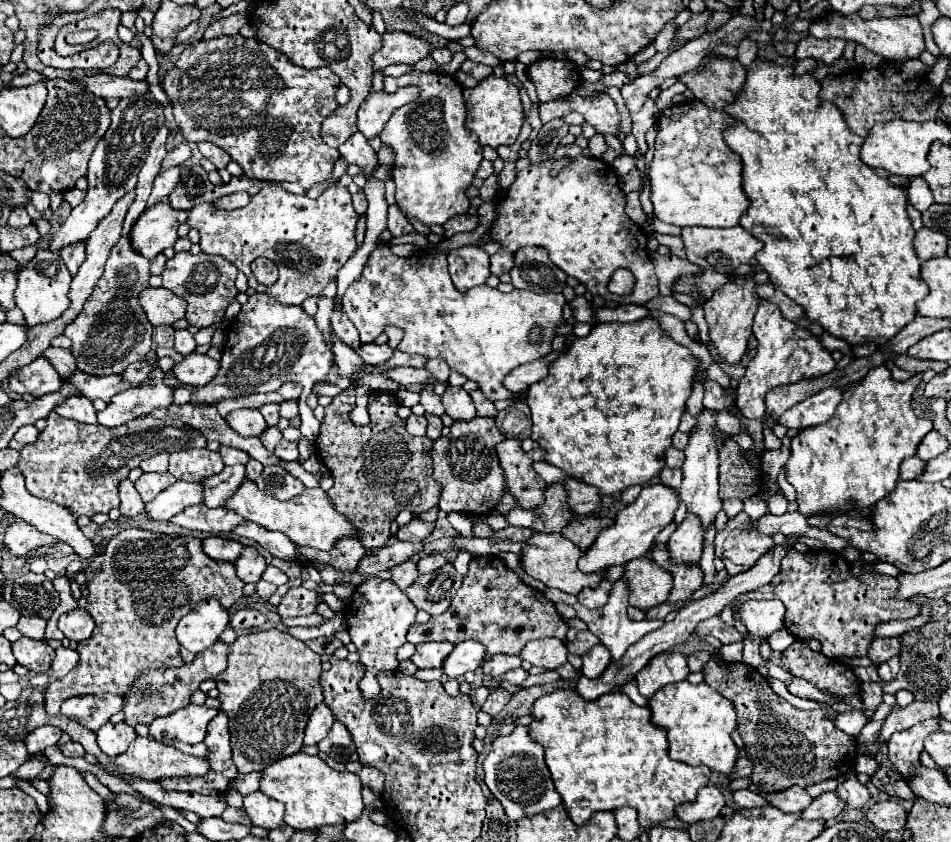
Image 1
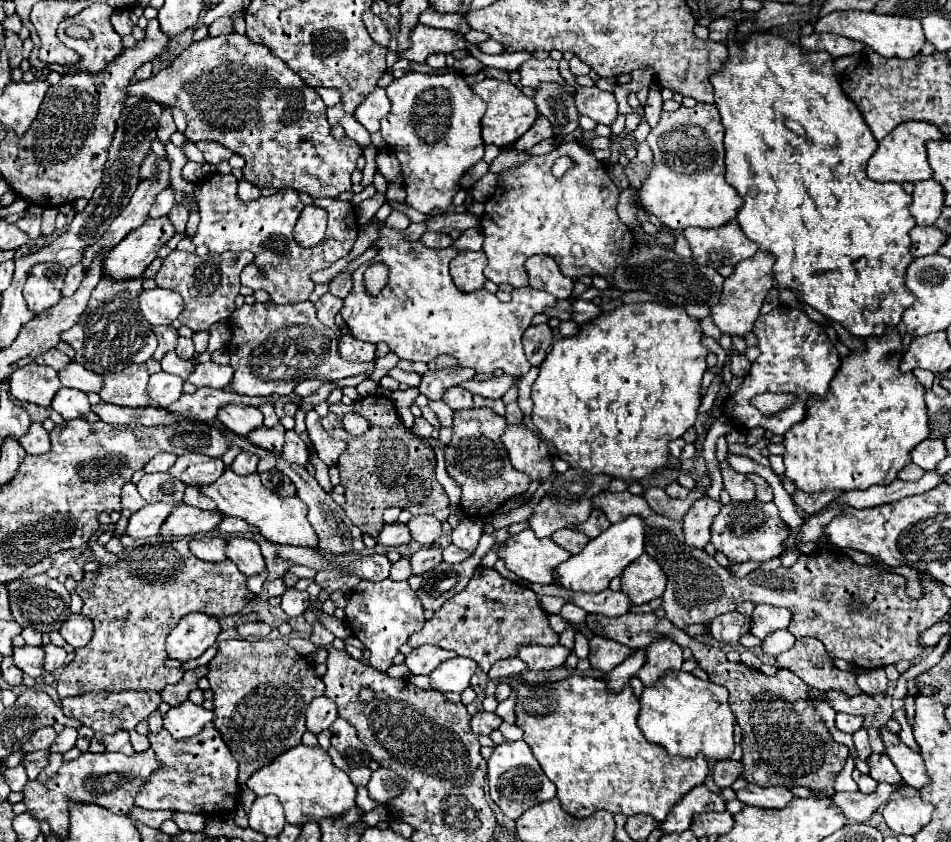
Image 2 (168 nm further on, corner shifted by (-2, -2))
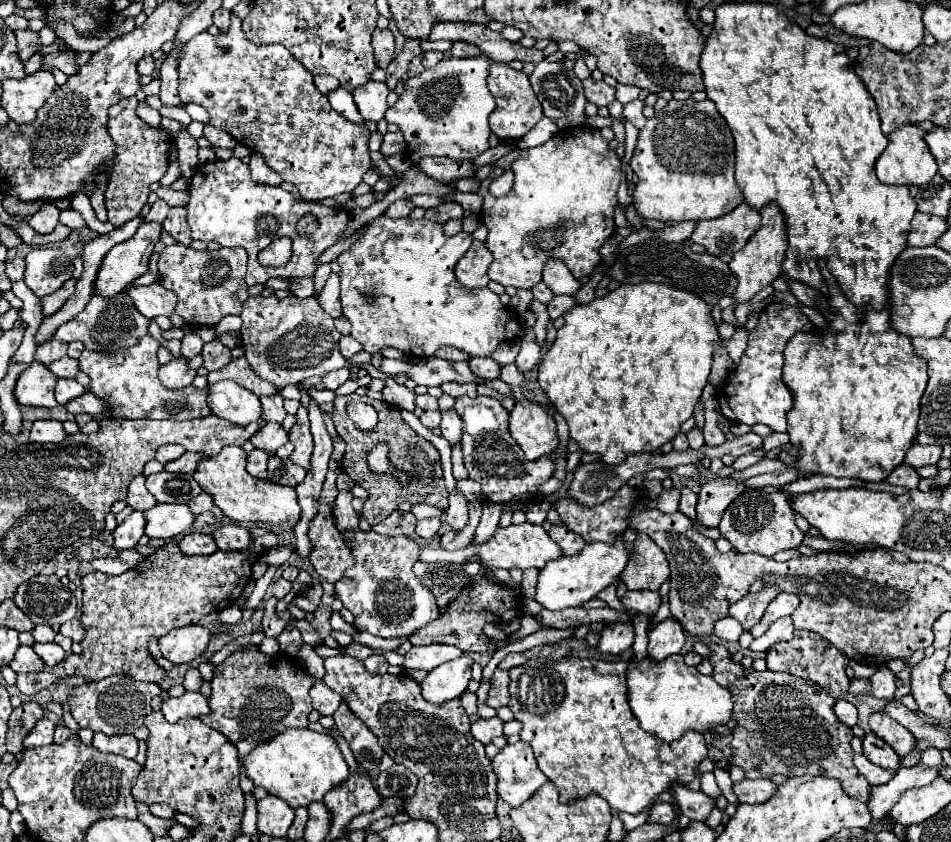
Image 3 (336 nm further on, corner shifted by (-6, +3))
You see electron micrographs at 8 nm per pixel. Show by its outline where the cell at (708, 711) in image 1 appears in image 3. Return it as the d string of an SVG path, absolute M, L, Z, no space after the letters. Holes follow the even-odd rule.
M671 655L659 663L649 657L629 661L627 667L627 693L629 707L641 723L641 729L663 739L679 739L685 731L707 731L717 725L725 725L731 719L733 697L725 687L717 685L713 677L701 675L695 667L689 667L681 661L681 655Z

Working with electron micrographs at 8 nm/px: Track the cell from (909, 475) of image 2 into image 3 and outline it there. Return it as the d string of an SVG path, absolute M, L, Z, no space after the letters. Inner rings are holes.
M899 465L889 477L887 477L887 483L891 485L901 485L901 487L907 487L907 489L917 489L917 483L919 483L919 475L913 467L909 465Z

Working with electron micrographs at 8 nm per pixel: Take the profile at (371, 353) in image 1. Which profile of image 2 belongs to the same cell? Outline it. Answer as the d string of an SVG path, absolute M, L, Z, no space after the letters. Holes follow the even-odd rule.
M343 336L339 340L339 354L345 358L345 360L351 360L351 362L373 362L377 356L377 346L375 344L369 344L369 342L361 342L353 336Z

